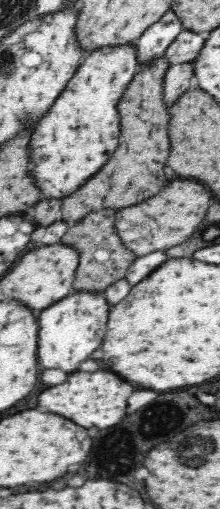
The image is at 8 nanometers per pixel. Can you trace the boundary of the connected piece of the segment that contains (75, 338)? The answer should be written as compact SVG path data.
M73 291L62 299L51 304L50 308L40 312L38 317L39 323L39 364L43 368L61 368L65 372L77 370L77 366L91 358L91 352L97 350L103 342L103 336L107 334L107 316L109 316L109 306L111 306L103 293L97 291Z

